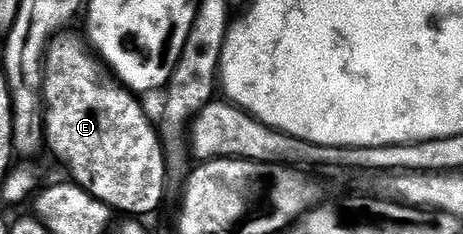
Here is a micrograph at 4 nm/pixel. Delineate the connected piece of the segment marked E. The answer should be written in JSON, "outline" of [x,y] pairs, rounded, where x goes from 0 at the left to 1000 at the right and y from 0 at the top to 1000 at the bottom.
{"outline":[[[145,150],[117,158],[102,209],[93,329],[99,628],[145,709],[160,782],[242,902],[313,932],[350,872],[356,829],[352,615],[300,449],[302,415],[268,376],[177,167]]]}

